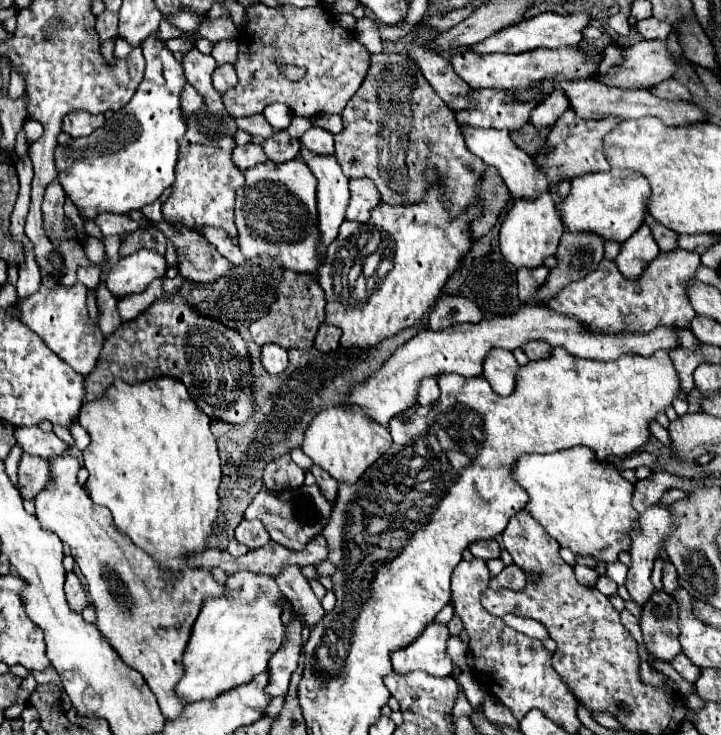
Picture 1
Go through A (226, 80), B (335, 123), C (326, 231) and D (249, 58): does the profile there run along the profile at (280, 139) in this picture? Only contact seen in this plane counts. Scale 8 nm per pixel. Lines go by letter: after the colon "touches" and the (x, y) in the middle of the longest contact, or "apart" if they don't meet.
A: apart
B: apart
C: touches (299, 150)
D: apart

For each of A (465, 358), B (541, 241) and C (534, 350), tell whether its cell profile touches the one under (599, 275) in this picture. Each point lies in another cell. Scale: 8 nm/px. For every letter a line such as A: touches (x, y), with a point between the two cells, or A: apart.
A: touches (606, 333)
B: apart
C: apart

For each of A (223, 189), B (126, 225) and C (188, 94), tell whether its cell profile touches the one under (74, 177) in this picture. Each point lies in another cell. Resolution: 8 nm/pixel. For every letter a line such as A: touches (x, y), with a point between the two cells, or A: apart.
A: touches (177, 152)
B: touches (109, 212)
C: touches (180, 102)

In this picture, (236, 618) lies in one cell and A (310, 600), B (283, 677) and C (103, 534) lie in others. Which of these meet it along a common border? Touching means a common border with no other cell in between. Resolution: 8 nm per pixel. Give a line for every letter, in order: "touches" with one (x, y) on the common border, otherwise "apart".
A: touches (277, 585)
B: touches (271, 656)
C: touches (189, 639)

